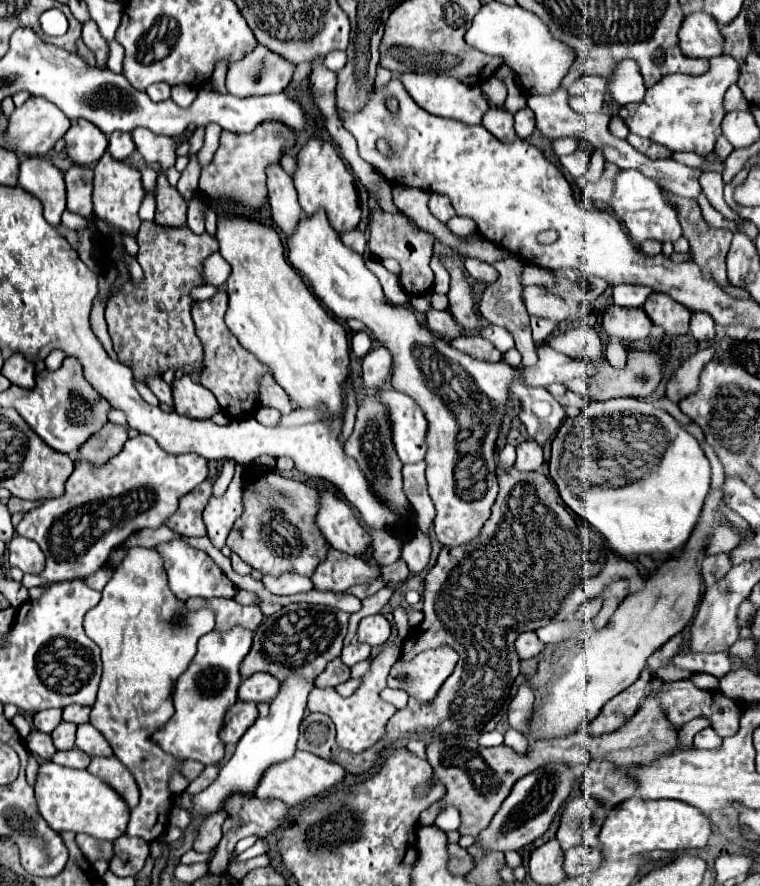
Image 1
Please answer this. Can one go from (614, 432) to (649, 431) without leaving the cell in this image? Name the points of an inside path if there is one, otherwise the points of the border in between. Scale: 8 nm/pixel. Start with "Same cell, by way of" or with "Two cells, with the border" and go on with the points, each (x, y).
Same cell, by way of (631, 434)

